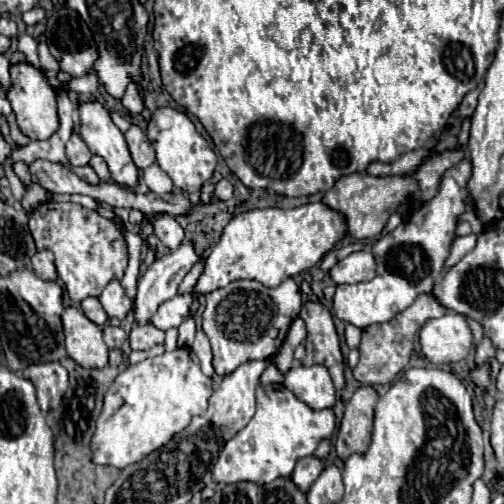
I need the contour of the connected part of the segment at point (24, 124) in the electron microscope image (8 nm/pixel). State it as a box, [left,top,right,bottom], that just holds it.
[6,62,58,140]

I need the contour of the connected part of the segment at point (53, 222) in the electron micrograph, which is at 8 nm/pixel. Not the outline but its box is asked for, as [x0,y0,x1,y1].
[30,200,128,302]

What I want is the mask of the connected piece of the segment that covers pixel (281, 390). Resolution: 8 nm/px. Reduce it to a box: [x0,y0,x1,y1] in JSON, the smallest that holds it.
[212,384,336,484]

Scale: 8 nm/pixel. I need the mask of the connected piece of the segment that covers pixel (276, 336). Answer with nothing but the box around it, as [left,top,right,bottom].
[202,278,302,376]

